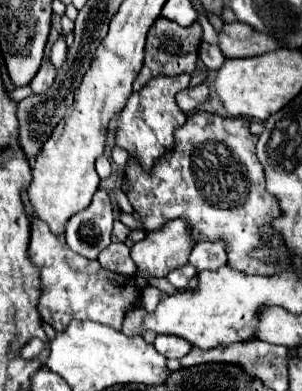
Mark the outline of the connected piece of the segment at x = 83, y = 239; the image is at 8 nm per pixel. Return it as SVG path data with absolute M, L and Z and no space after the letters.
M97 190L89 208L77 212L65 228L65 240L69 248L89 260L95 260L97 254L111 242L115 214L105 190Z

